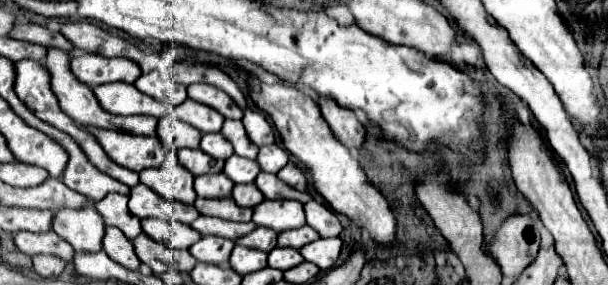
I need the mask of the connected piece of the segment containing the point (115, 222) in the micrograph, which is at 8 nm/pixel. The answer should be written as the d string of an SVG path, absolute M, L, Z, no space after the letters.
M109 193L95 203L95 209L103 217L105 225L119 227L127 239L135 239L141 233L141 225L139 225L139 219L133 213L129 213L127 201L129 201L127 195Z

